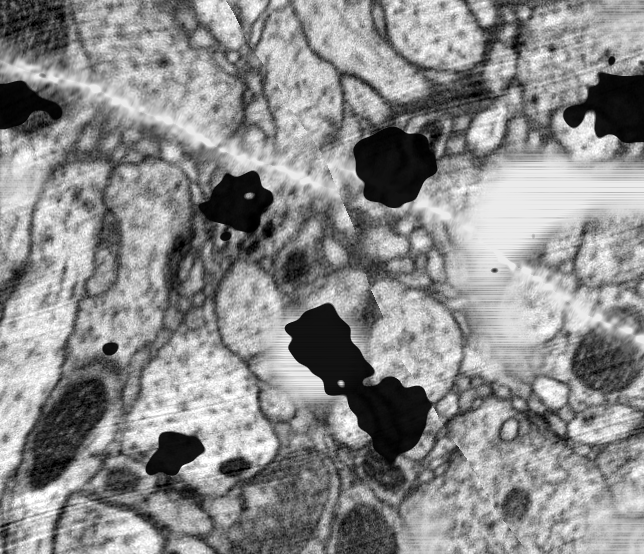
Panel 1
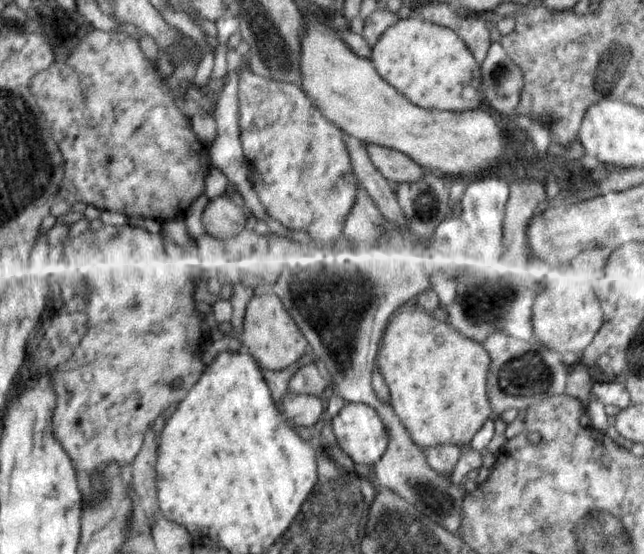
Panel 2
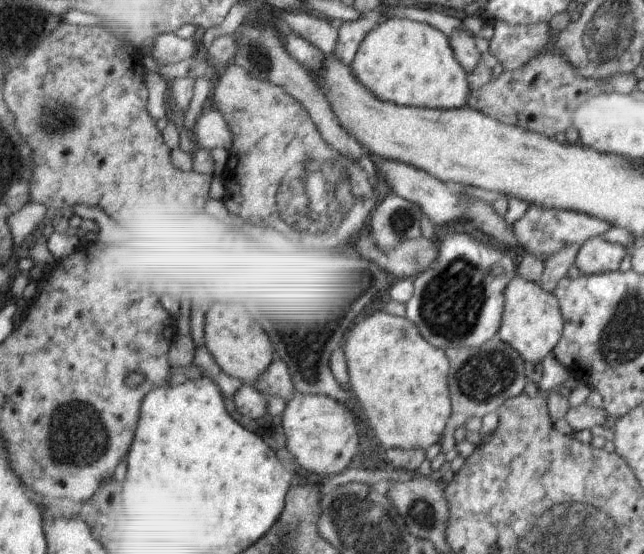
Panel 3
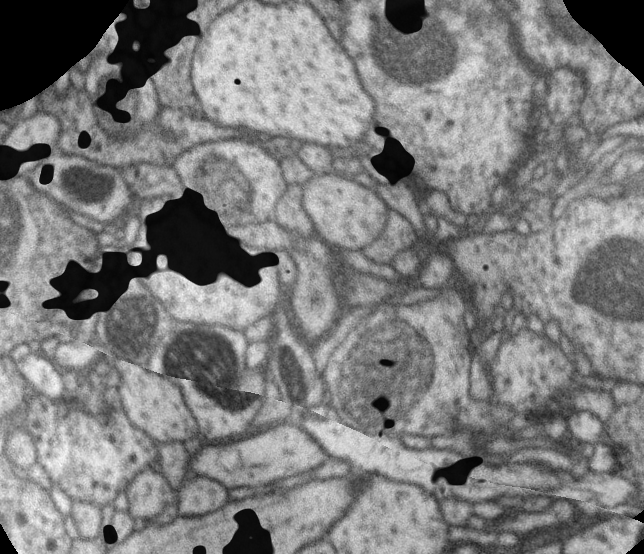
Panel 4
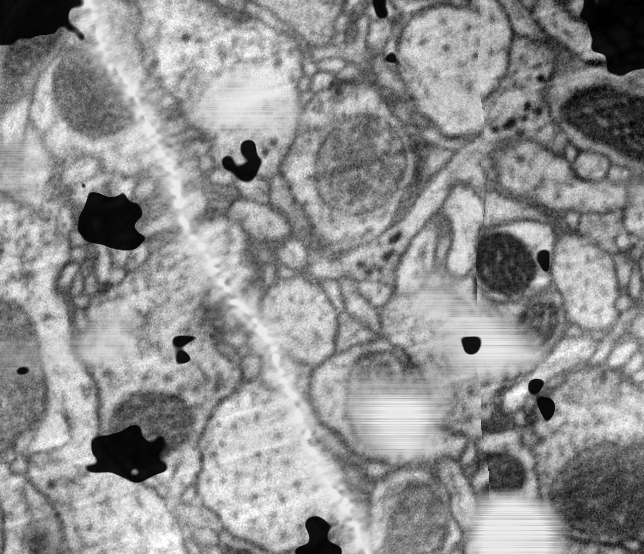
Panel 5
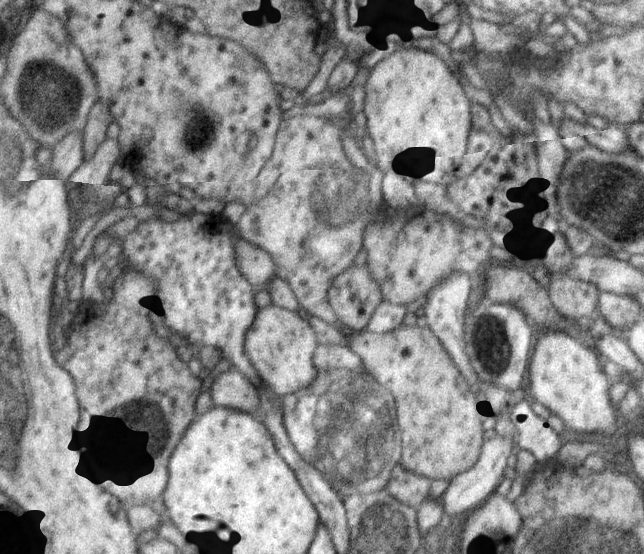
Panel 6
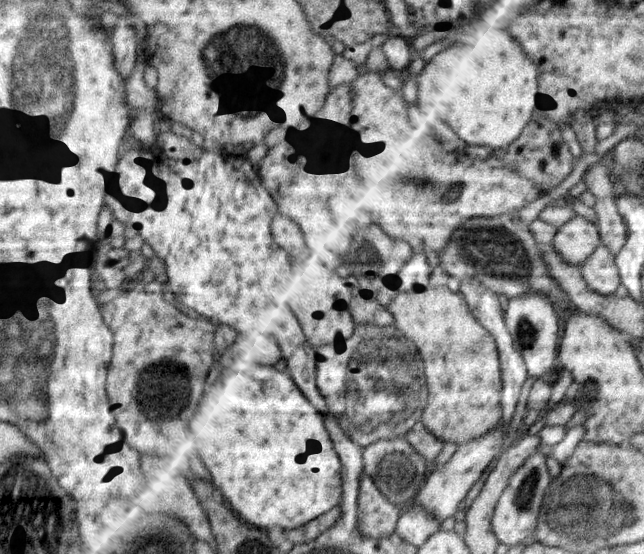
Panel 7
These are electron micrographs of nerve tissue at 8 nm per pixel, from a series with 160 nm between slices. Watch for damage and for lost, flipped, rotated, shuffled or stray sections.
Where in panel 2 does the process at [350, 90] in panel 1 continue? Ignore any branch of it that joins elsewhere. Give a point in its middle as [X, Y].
[398, 167]

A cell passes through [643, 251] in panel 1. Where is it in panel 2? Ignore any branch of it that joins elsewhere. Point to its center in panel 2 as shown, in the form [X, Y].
[635, 261]

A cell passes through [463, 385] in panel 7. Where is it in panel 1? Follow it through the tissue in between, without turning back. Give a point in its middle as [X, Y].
[412, 344]

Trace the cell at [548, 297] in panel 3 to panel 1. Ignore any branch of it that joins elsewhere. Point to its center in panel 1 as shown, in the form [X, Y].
[530, 313]

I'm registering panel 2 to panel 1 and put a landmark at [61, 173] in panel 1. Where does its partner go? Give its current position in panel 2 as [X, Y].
[19, 246]

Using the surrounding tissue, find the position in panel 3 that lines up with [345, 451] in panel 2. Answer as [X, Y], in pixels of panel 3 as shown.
[307, 448]

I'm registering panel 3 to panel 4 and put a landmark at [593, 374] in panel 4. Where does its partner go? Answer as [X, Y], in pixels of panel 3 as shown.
[144, 60]

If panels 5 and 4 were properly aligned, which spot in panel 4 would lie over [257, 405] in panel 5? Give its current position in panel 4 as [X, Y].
[323, 124]

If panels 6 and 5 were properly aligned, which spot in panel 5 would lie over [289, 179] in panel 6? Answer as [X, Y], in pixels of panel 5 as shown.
[314, 150]

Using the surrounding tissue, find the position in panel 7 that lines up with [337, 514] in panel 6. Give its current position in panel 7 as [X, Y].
[355, 465]

